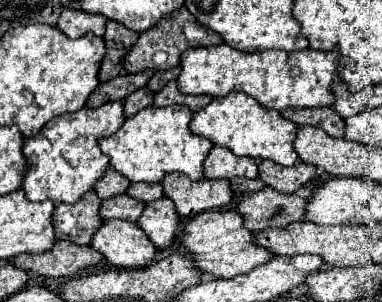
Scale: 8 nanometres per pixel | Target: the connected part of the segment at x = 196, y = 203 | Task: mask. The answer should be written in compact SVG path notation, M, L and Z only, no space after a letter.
M169 173L163 177L163 193L175 203L181 217L189 219L209 209L221 209L231 203L229 181L225 179L199 179L191 181L181 173Z

